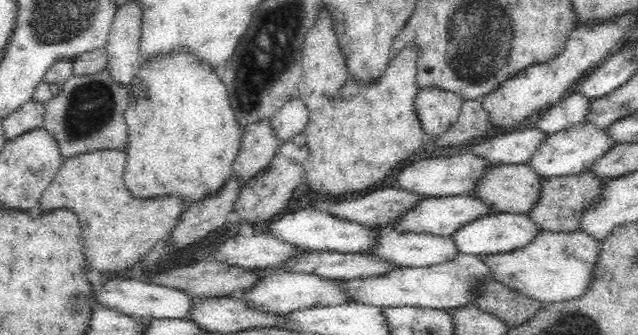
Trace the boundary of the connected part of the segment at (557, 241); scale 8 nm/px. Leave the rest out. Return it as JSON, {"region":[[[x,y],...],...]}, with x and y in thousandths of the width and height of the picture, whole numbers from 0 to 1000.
{"region":[[[851,687],[832,731],[826,731],[826,737],[813,743],[813,749],[776,764],[754,764],[754,770],[763,779],[766,800],[773,806],[774,839],[809,863],[826,887],[862,907],[879,896],[904,893],[922,869],[922,857],[929,839],[929,815],[933,815],[940,749],[942,719],[914,690],[882,696]]]}

